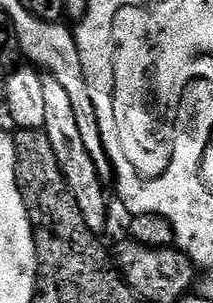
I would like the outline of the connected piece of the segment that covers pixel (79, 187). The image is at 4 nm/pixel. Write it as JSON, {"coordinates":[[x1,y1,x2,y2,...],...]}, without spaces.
{"coordinates":[[44,74,43,84,45,89,41,93,45,96,45,125,42,130,47,132,53,153,57,153,57,165,61,165,61,173,73,197,77,197,77,206,81,208,81,217,85,217,85,225,89,225,93,232,103,233,107,227,107,195,103,192,105,183,99,178,93,157,89,157,89,149,85,149,81,125,77,125,77,113,73,113,73,101,57,77]]}

